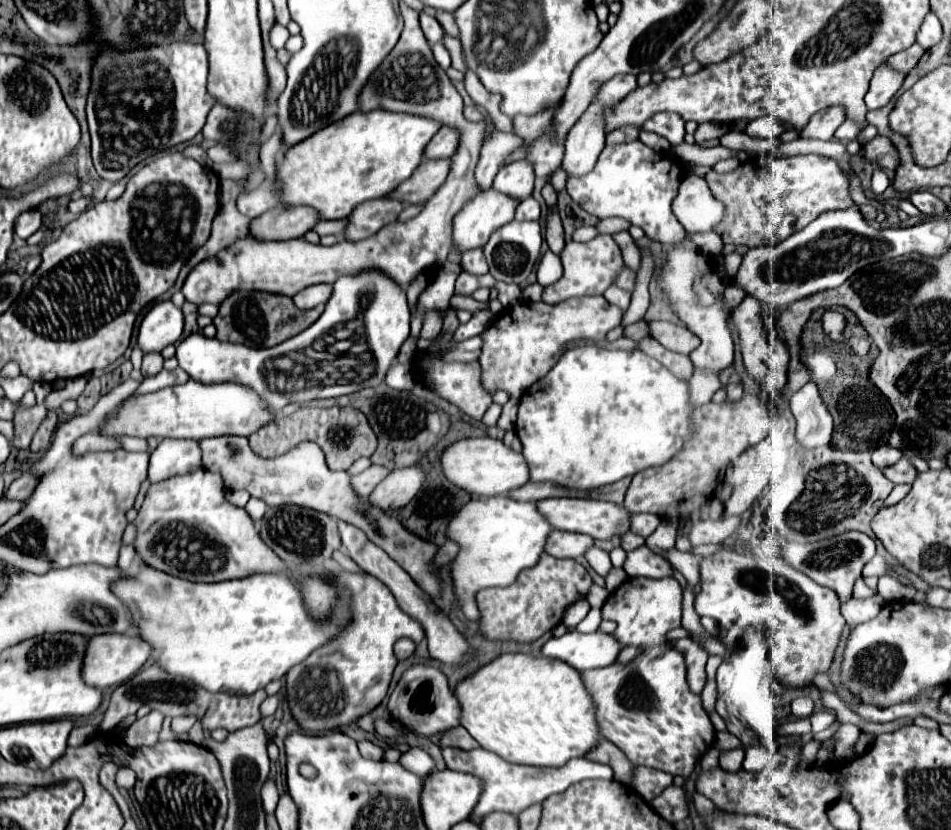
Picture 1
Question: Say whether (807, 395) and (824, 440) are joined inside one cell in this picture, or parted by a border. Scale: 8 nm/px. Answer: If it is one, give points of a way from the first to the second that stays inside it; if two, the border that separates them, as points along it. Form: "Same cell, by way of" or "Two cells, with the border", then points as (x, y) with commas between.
Same cell, by way of (822, 417)

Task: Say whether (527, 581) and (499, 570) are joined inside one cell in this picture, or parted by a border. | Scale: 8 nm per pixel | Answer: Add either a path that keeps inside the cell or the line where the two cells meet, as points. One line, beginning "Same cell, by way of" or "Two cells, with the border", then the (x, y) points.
Two cells, with the border (479, 623), (481, 614), (477, 603), (475, 603), (476, 594), (486, 588), (501, 588), (513, 584), (522, 570), (539, 564), (540, 558), (545, 553)

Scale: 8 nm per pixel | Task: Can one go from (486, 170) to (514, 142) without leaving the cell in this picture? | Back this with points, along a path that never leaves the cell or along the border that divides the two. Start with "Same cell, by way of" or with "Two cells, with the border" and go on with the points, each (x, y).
Same cell, by way of (497, 154)

